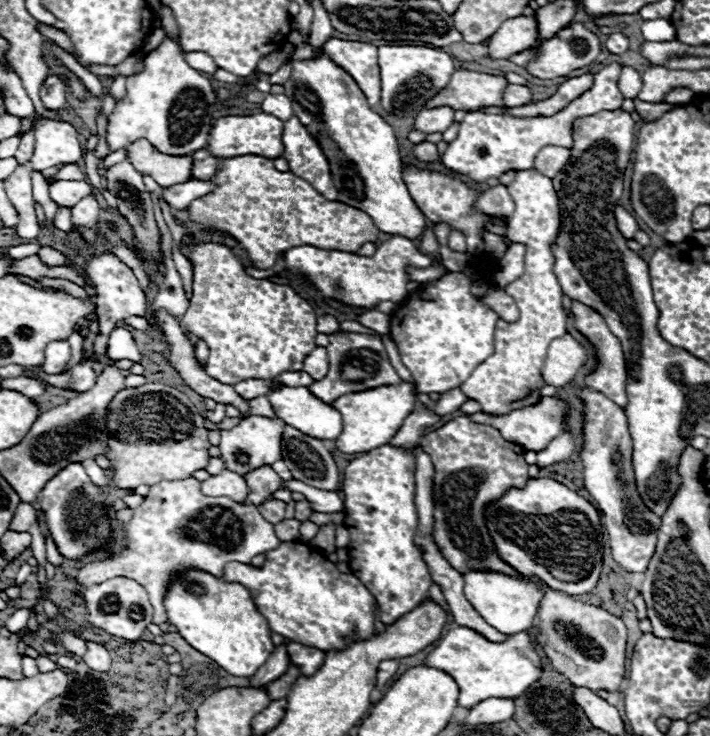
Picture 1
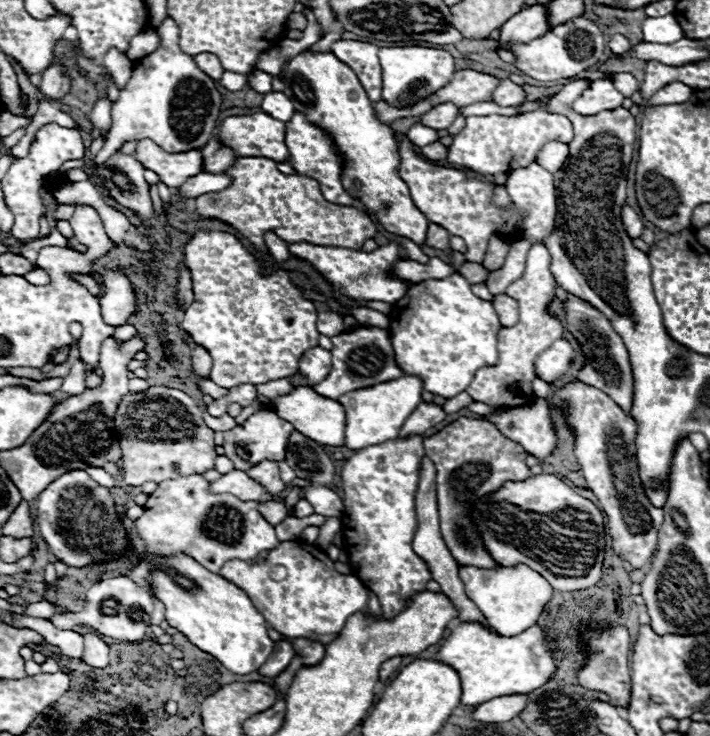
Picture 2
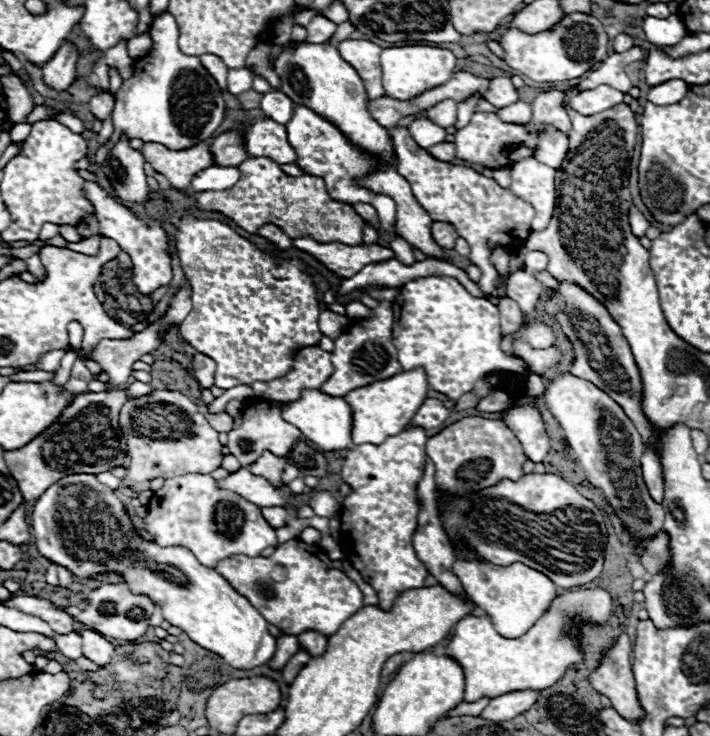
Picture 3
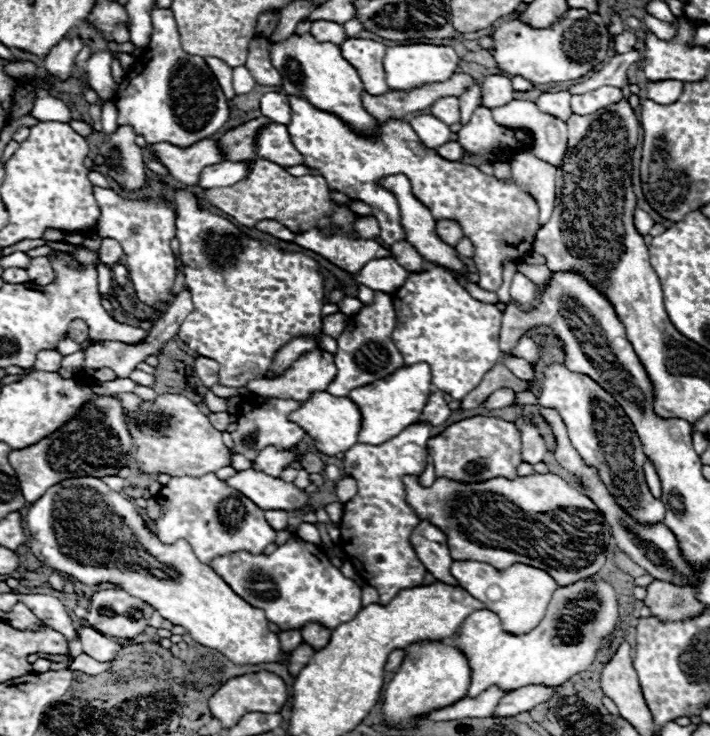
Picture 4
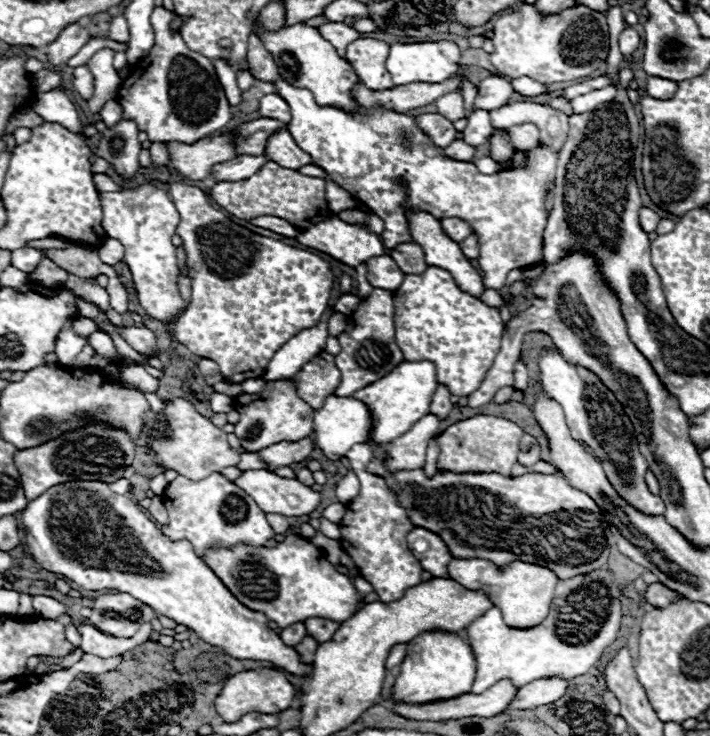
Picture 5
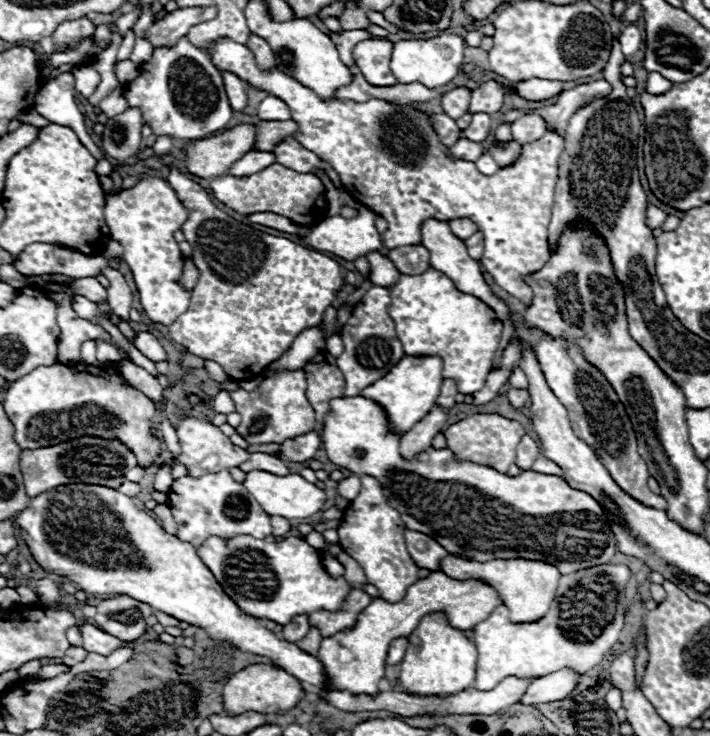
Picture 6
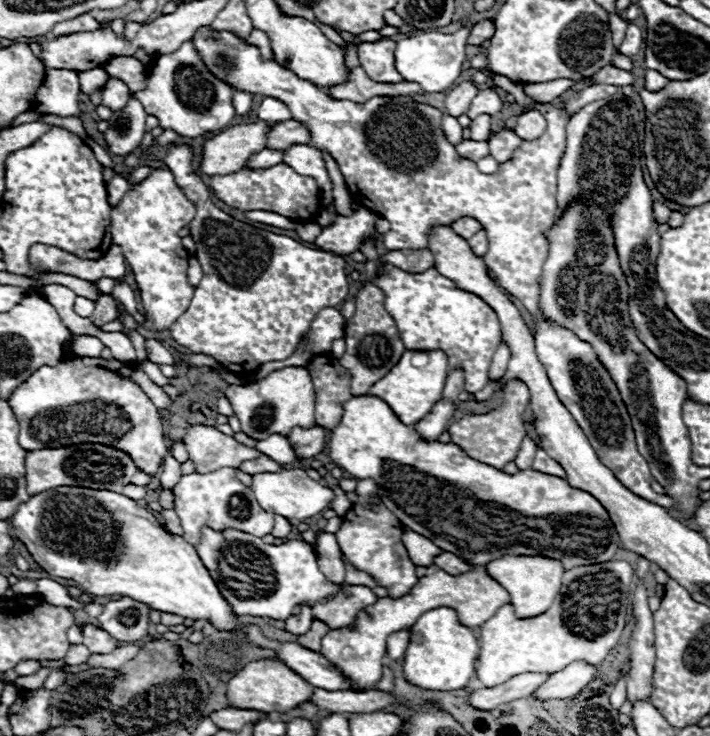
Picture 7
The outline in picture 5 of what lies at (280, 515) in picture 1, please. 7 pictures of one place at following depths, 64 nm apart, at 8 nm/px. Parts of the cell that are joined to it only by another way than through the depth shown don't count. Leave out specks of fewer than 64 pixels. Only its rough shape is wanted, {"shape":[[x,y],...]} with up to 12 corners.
{"shape":[[266,514],[272,530],[284,534],[288,530],[288,518],[278,514]]}

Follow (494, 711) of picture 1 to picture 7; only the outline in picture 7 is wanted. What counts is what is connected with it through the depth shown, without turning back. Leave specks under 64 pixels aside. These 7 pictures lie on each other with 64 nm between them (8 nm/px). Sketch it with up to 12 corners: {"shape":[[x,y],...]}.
{"shape":[[574,662],[548,676],[530,696],[572,698],[596,674],[596,666]]}

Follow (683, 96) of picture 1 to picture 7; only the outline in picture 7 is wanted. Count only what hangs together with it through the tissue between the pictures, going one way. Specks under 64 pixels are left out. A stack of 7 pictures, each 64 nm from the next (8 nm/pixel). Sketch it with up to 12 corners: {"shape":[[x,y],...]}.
{"shape":[[646,70],[646,90],[656,92],[668,80],[654,70]]}

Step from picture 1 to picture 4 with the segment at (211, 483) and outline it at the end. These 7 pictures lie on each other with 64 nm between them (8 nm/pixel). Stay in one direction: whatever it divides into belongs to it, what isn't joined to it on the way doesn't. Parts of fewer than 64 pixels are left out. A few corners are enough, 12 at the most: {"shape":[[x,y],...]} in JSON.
{"shape":[[256,470],[228,478],[262,510],[298,510],[308,494]]}

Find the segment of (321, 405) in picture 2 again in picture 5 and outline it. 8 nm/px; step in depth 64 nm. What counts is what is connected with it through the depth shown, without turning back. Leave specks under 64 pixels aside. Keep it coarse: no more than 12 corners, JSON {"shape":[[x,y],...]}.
{"shape":[[326,396],[312,410],[314,442],[330,460],[368,442],[370,412]]}

